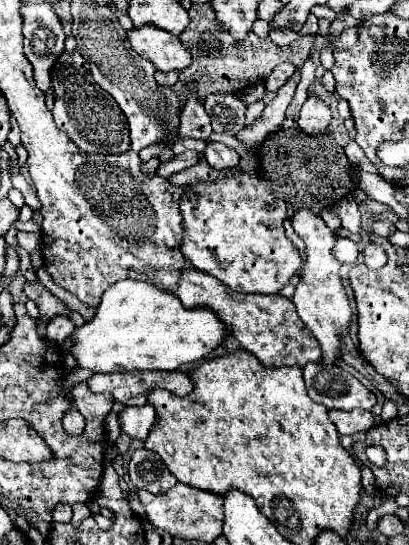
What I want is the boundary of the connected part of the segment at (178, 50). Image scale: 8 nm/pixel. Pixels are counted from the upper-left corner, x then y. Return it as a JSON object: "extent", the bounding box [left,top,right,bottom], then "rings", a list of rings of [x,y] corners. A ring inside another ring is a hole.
{"extent":[127,25,191,73],"rings":[[[145,25],[145,27],[129,31],[127,35],[129,35],[131,47],[141,57],[151,61],[157,71],[165,71],[165,73],[179,71],[181,73],[183,69],[191,65],[191,55],[183,47],[183,43],[175,35],[163,29]]]}

